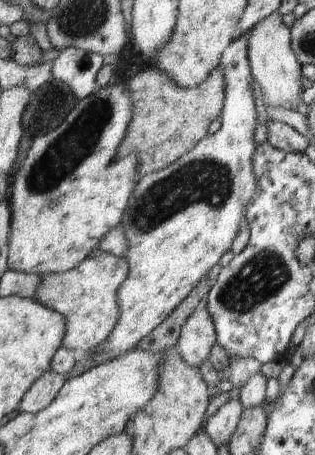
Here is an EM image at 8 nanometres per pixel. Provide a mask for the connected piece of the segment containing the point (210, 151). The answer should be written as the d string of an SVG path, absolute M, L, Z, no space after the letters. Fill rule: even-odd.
M250 30L247 31L243 36L233 40L231 45L223 51L218 68L224 75L224 106L221 110L221 127L214 134L205 136L195 147L188 151L185 155L177 158L173 163L167 165L162 170L156 171L155 173L142 177L134 187L132 194L130 195L129 201L127 202L125 211L122 215L122 222L119 227L123 230L123 235L126 237L127 249L126 255L123 256L126 259L128 265L128 272L125 281L119 285L116 300L119 304L119 317L116 321L116 326L113 326L112 332L94 349L94 356L88 361L88 366L93 366L120 358L123 354L130 352L137 347L137 344L147 337L160 323L165 321L165 318L177 309L177 306L187 297L188 293L201 281L201 278L208 273L208 271L221 259L221 256L231 250L231 244L239 231L239 223L241 219L245 218L246 203L250 202L254 198L255 190L258 190L258 181L255 179L253 166L252 166L252 155L254 154L255 148L258 144L253 138L255 126L257 125L257 110L253 99L251 82L252 73L249 67L249 60L247 57L247 46L248 46L248 35Z

